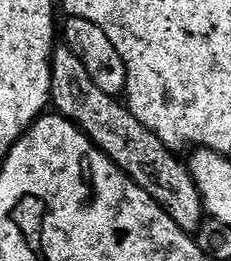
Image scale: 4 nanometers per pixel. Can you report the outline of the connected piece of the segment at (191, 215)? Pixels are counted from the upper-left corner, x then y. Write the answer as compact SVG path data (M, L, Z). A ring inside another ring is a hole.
M66 43L56 44L51 54L51 100L54 112L69 119L112 161L145 195L154 199L167 212L169 219L177 223L186 233L198 234L205 220L203 197L191 177L190 168L174 157L163 140L141 119L132 115L131 110L119 97L110 97L93 83L85 63L77 59L74 51Z

